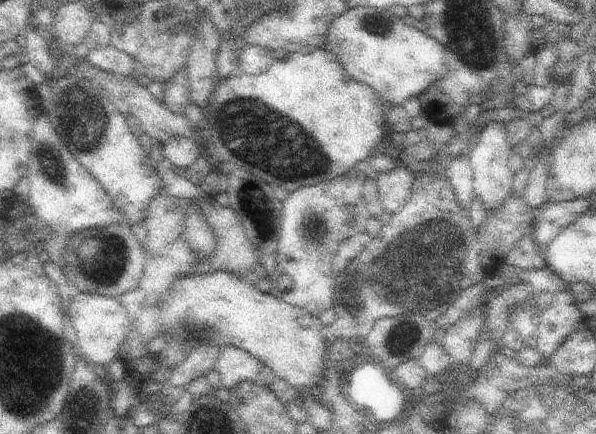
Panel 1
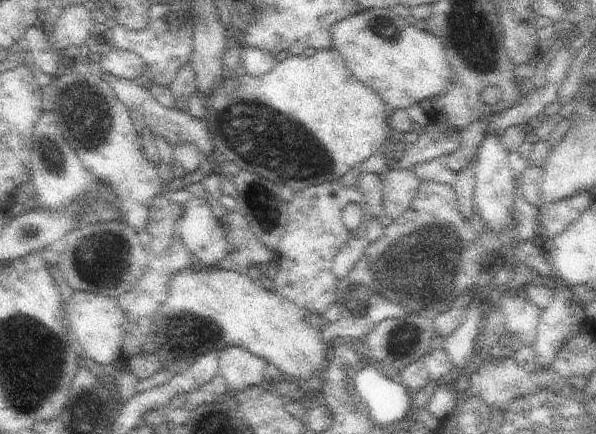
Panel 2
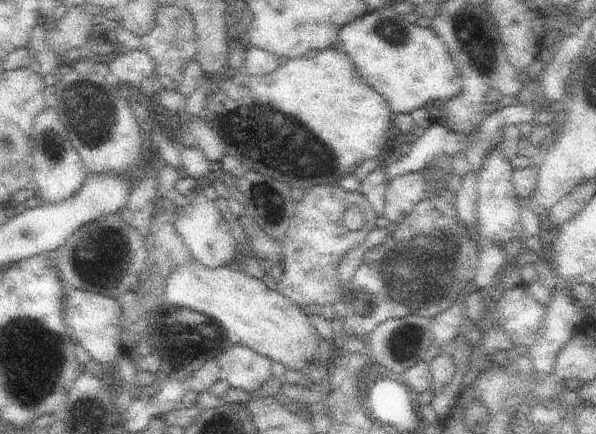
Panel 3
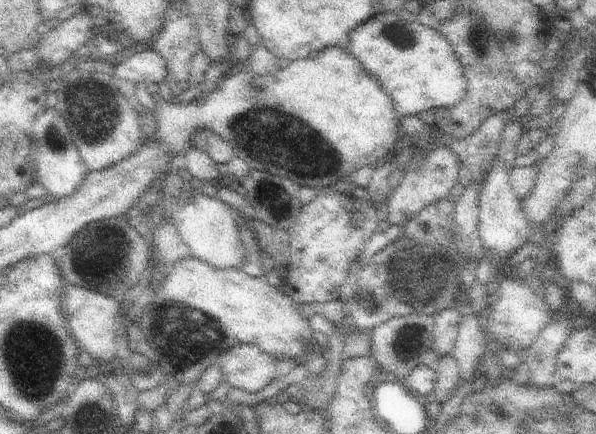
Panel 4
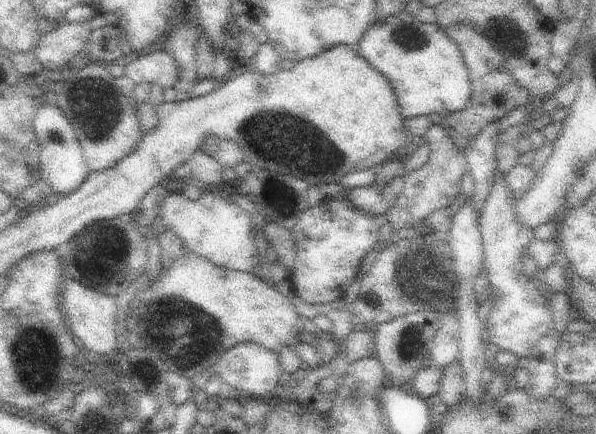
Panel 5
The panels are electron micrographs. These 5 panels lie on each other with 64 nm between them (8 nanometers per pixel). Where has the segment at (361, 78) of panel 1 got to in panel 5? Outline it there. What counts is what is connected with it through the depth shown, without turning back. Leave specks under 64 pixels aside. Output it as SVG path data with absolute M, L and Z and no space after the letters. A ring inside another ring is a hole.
M389 16L363 32L357 54L389 80L403 118L455 112L469 104L471 82L467 66L455 42L437 22L421 24L413 20L411 24L403 24L399 18Z

